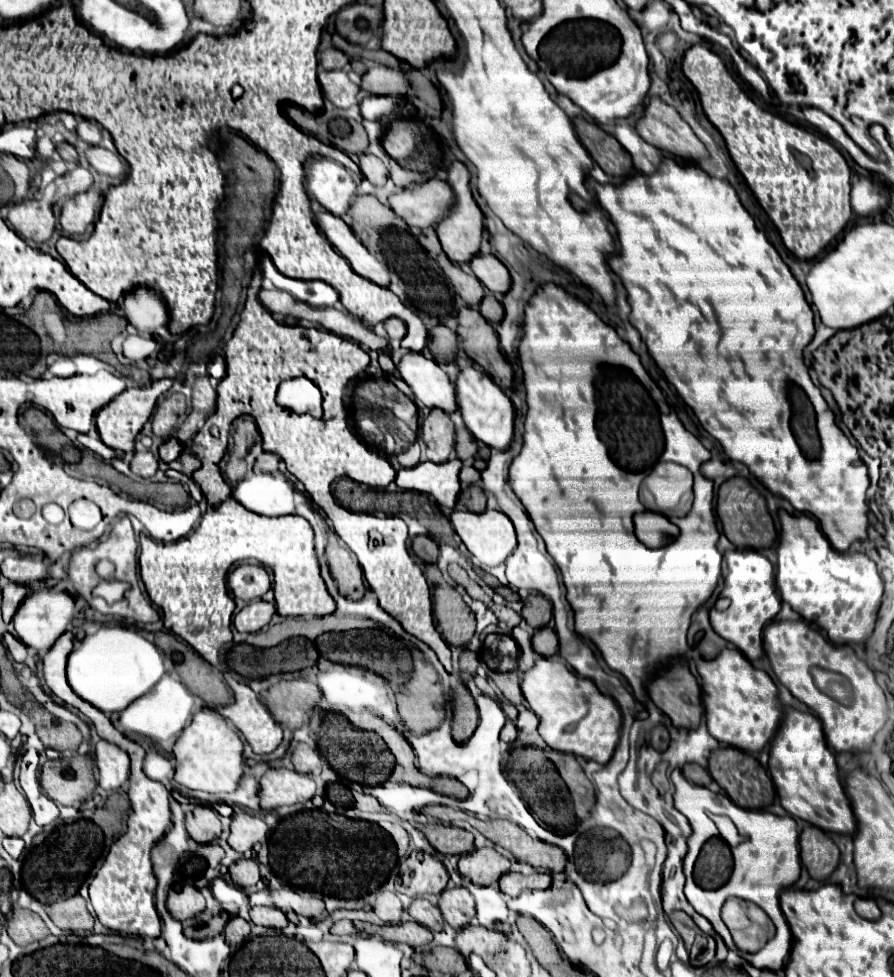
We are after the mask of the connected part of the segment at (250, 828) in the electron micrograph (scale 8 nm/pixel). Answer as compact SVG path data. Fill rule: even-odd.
M240 812L232 816L232 828L230 828L230 836L228 836L228 844L244 854L248 850L252 850L268 832L268 826L264 824L264 820L256 814L250 812Z

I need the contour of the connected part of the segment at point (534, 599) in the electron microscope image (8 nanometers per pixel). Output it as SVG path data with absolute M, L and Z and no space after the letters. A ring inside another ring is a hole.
M530 594L526 598L526 606L522 610L522 618L528 622L528 626L532 626L534 630L546 626L552 618L552 604L544 598L544 596L536 596Z

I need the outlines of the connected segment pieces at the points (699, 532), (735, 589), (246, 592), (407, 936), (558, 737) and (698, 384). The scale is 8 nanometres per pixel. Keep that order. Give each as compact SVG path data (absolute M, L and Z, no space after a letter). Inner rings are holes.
M546 284L544 290L538 290L526 306L520 362L528 394L528 418L522 452L510 466L514 492L522 500L538 534L546 542L548 554L562 572L566 598L574 610L576 632L600 650L604 662L628 680L638 702L646 704L648 676L656 676L656 672L660 672L660 664L668 664L668 660L686 654L690 620L694 612L714 594L722 576L722 554L716 548L720 532L716 530L712 504L714 486L712 480L706 480L700 472L700 466L710 460L710 452L682 426L660 388L640 364L640 358L616 334L616 330L596 318L596 314L578 298L568 296L554 284ZM662 460L682 464L696 476L696 498L690 514L676 518L682 540L668 538L662 548L652 550L634 536L632 516L634 512L644 510L638 500L638 486L642 478L654 468L656 462Z
M734 550L726 554L728 560L728 574L726 574L726 586L722 590L722 598L730 602L728 608L710 610L710 622L718 636L722 636L726 642L736 646L750 662L762 658L762 632L764 626L770 624L776 614L782 608L780 596L776 592L776 580L774 580L774 566L754 550Z
M240 564L228 574L228 584L234 596L246 602L264 596L272 586L268 570L260 564Z
M404 922L398 926L374 926L372 932L384 936L384 940L392 940L398 944L406 942L412 948L432 942L432 932L416 922Z
M540 656L534 668L524 674L522 692L528 702L528 708L540 718L538 734L552 750L582 756L602 766L608 764L620 740L622 716L614 700L610 696L600 694L592 680L584 680L576 676L562 662L554 662ZM568 724L576 724L576 730L564 732Z
M666 156L652 176L636 172L620 186L602 186L592 178L590 182L600 206L610 214L618 230L620 252L610 258L610 268L622 278L628 290L628 302L632 306L630 322L640 332L648 354L682 400L694 410L704 430L722 444L730 460L746 464L752 476L772 494L788 500L798 512L812 514L838 552L846 552L854 542L866 540L870 526L866 504L866 490L870 486L868 466L852 466L852 462L860 460L858 450L836 426L834 412L822 398L820 388L810 380L804 364L804 348L814 336L814 314L800 284L774 246L756 228L734 188L726 180L712 178L702 168L692 168L692 164L684 164L672 156ZM692 304L698 304L700 312L692 310ZM790 384L806 394L816 412L822 442L822 454L816 460L804 458L792 436Z

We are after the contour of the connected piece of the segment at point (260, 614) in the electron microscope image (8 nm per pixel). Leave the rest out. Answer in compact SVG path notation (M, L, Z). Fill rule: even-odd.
M256 600L250 602L248 606L244 606L236 616L234 616L234 628L238 632L258 632L262 630L268 622L260 622L260 620L270 620L276 614L276 606L264 600Z

